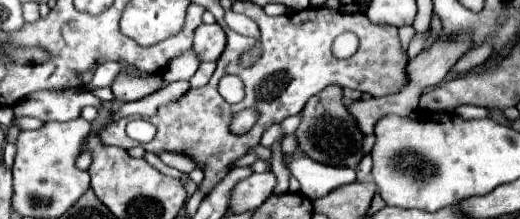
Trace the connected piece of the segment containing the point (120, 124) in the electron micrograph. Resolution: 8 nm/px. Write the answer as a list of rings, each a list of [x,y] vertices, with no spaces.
[[[120,118],[116,122],[112,122],[110,126],[106,126],[102,132],[100,132],[100,142],[102,144],[108,144],[108,146],[120,146],[120,148],[132,148],[132,146],[138,146],[136,140],[132,140],[128,134],[126,134],[126,124],[134,120],[134,118]]]

